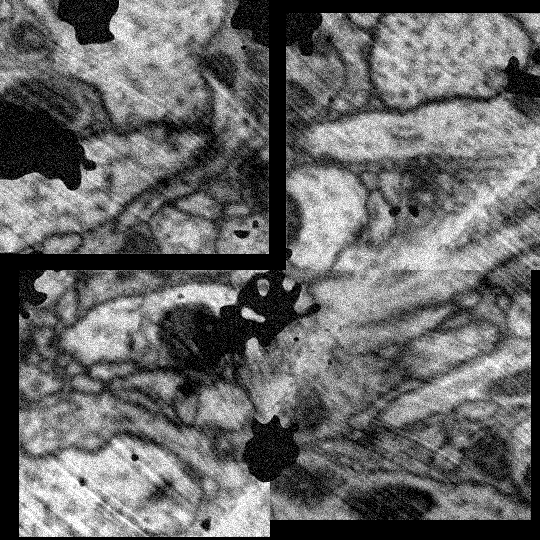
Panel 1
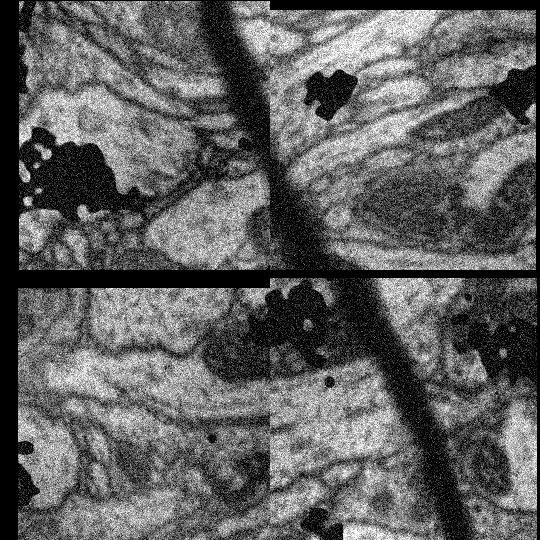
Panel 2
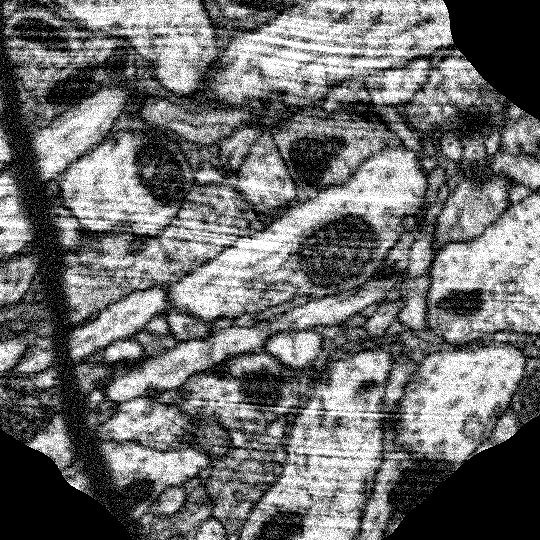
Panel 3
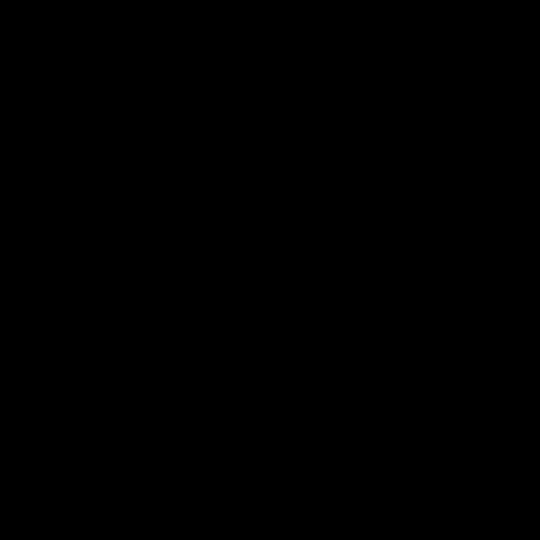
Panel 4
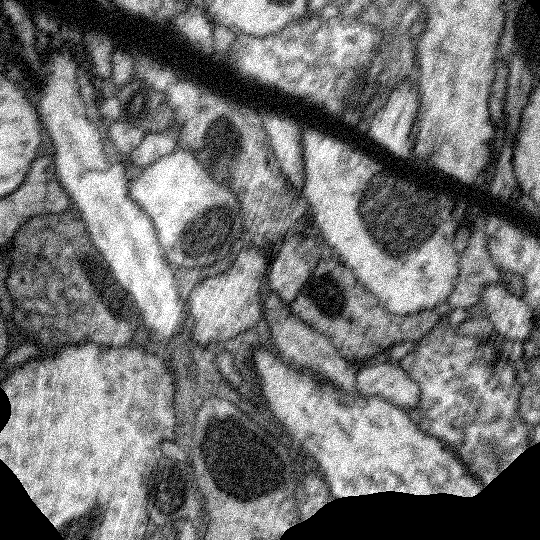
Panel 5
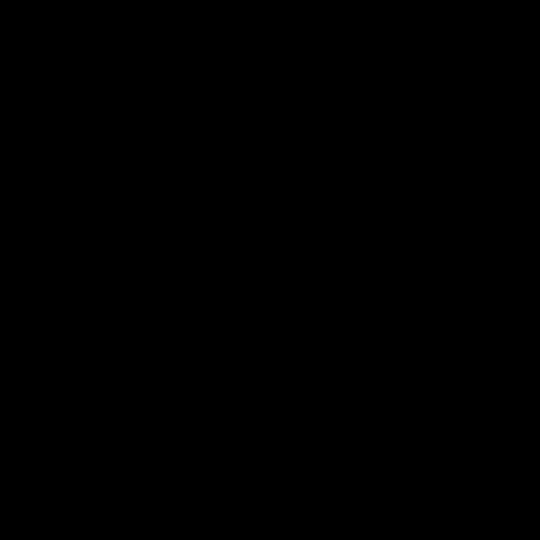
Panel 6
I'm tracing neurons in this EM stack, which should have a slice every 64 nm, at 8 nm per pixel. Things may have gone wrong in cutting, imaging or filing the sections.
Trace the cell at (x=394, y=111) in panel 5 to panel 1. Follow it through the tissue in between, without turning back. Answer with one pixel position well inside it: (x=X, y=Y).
(x=262, y=376)

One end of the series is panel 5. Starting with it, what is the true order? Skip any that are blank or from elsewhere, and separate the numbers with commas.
5, 3, 1, 2

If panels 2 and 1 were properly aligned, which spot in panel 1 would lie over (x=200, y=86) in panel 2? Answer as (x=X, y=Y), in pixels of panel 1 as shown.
(x=207, y=401)

